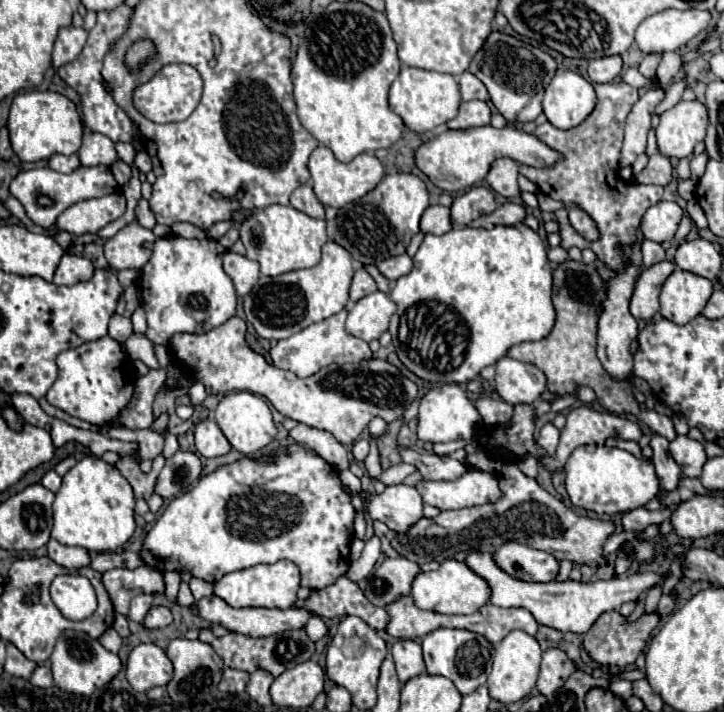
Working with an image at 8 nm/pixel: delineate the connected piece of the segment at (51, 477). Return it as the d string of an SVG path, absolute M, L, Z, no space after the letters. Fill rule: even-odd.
M49 470L49 472L43 476L41 484L43 484L47 490L51 490L51 492L57 492L57 490L61 488L61 476L59 476L55 470Z

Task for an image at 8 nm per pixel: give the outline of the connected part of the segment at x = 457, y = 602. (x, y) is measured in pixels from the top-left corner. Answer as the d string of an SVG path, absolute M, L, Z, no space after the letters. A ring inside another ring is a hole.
M445 560L439 566L439 570L417 574L417 578L413 580L411 596L415 604L423 610L433 610L439 614L473 614L475 610L489 602L491 590L489 584L479 574L473 574L473 570L469 570L465 562Z

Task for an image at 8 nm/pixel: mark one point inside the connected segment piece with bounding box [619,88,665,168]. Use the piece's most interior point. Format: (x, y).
(639, 121)

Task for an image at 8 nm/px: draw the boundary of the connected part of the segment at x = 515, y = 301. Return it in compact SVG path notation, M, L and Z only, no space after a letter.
M525 224L495 226L491 230L455 226L443 236L427 234L413 256L413 270L395 282L389 296L397 304L397 312L391 318L389 332L399 360L419 378L463 384L477 378L485 366L495 364L511 346L549 336L557 318L552 293L552 268L537 232Z

